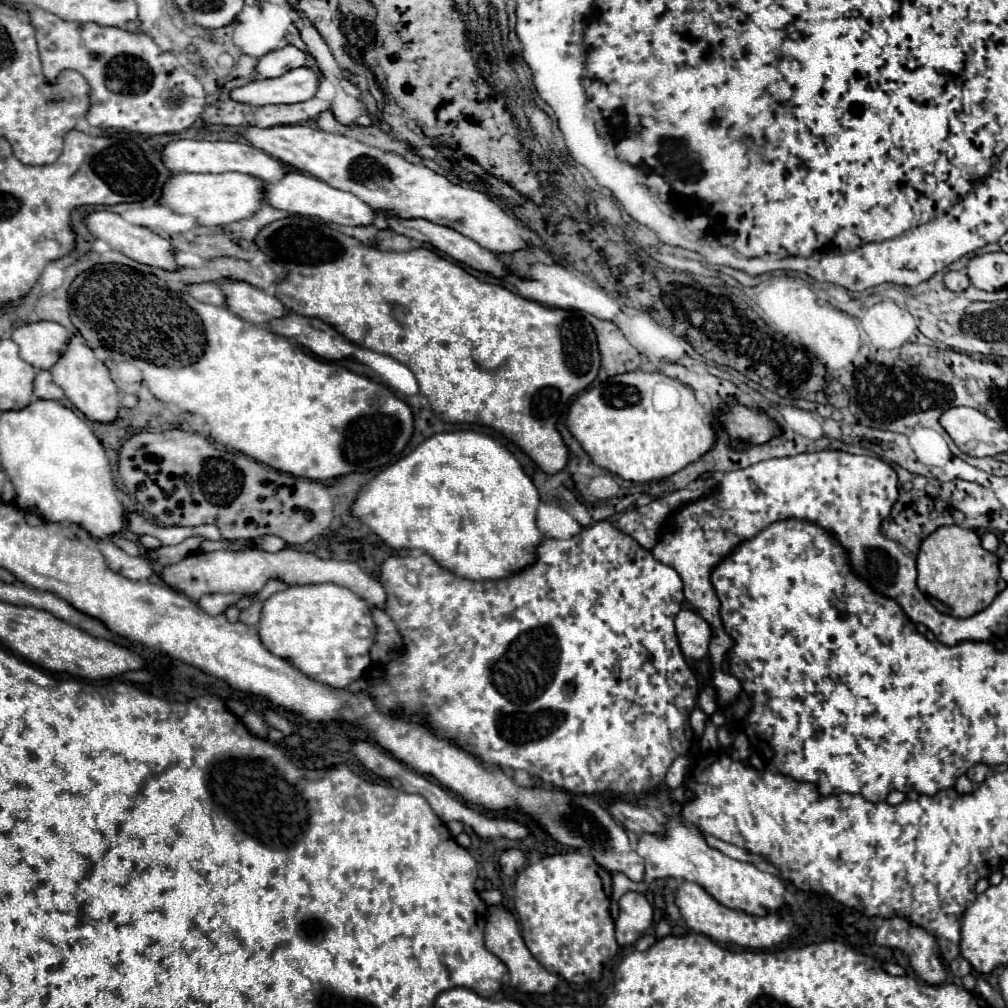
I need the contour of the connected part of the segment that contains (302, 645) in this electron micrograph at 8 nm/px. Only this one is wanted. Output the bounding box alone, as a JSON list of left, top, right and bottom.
[258,583,376,689]

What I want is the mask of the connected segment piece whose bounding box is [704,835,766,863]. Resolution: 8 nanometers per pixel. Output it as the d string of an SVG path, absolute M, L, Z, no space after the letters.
M704 835L704 837L706 837L706 841L708 841L708 845L710 845L710 847L714 847L714 849L722 851L724 855L728 855L728 857L732 857L732 859L738 859L738 861L750 861L750 863L766 861L762 855L748 853L746 849L740 849L740 847L736 847L736 845L730 845L730 843L724 843L724 841L720 841L720 839L712 837L712 835Z

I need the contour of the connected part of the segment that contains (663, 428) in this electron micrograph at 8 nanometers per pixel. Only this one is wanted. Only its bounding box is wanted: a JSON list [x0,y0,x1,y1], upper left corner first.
[566,371,714,483]

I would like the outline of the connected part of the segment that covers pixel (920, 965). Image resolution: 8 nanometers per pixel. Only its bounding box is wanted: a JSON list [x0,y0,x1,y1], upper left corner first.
[876,917,946,985]

